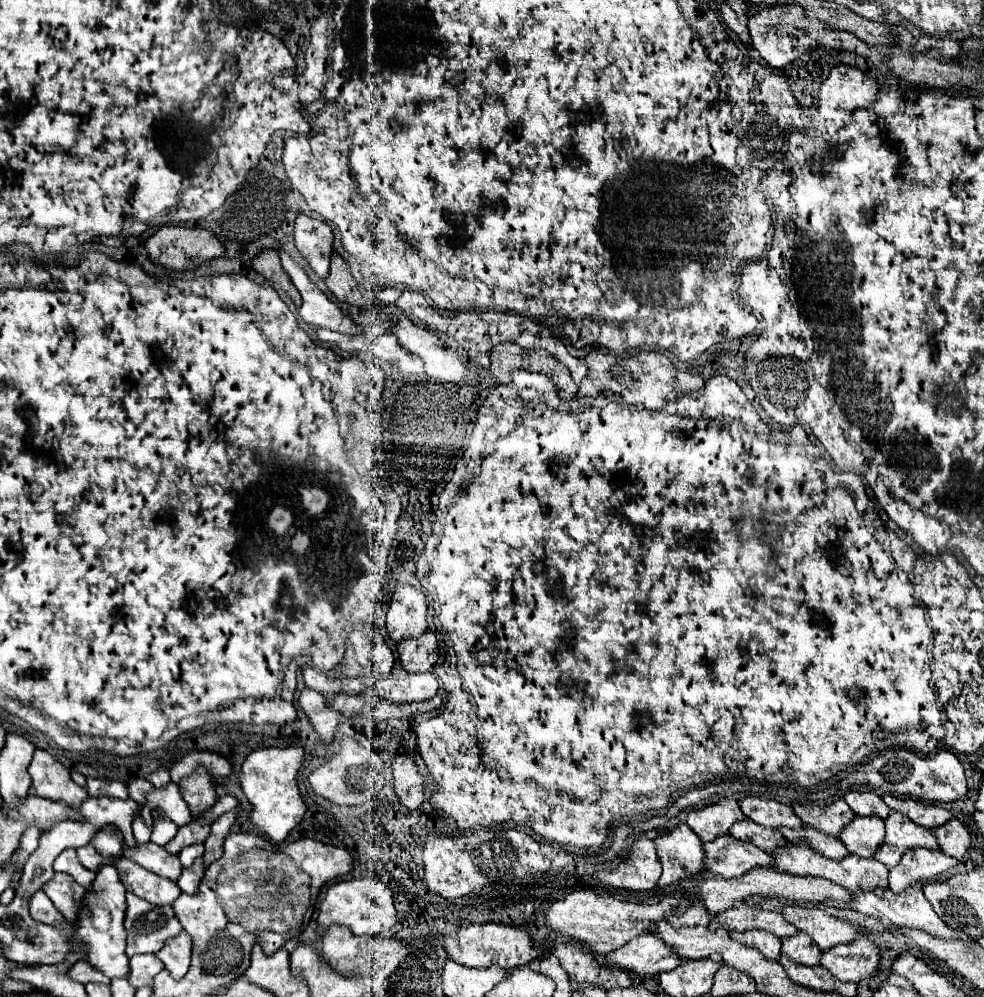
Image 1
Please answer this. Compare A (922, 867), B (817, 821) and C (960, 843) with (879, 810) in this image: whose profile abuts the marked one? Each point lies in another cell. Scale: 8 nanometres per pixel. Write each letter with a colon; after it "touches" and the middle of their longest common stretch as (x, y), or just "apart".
A: apart
B: touches (848, 805)
C: apart

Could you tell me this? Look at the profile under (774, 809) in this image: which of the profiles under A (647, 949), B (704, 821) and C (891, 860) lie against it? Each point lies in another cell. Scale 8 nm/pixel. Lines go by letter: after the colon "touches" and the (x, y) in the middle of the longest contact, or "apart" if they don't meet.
A: apart
B: touches (741, 809)
C: apart

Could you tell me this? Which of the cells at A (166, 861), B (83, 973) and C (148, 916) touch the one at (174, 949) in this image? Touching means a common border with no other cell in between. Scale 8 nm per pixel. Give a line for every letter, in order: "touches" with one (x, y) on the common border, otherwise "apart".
A: apart
B: apart
C: touches (166, 942)

